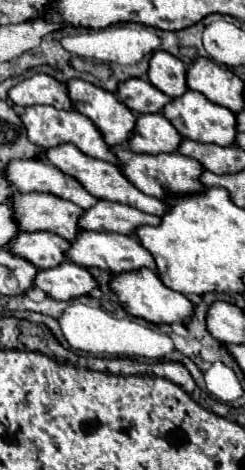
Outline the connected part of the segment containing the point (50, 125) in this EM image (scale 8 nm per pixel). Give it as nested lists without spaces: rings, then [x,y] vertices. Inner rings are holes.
[[[32,106],[32,108],[26,108],[20,114],[20,118],[22,118],[22,122],[28,130],[28,138],[42,148],[54,148],[54,146],[70,142],[92,158],[100,158],[100,160],[106,160],[106,162],[112,162],[112,164],[120,164],[118,156],[110,150],[102,132],[96,128],[96,124],[80,112],[64,112],[64,110],[58,110],[58,108],[52,108],[52,106]]]

